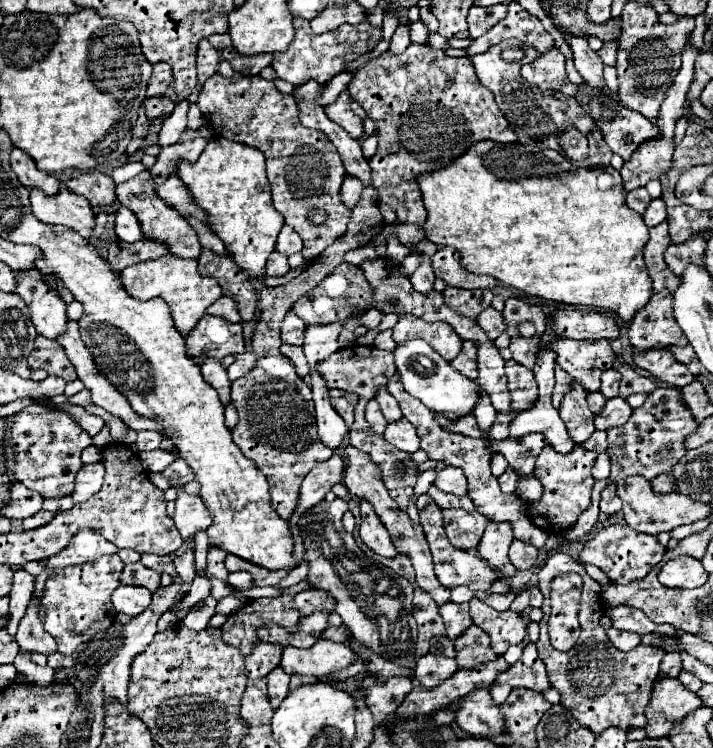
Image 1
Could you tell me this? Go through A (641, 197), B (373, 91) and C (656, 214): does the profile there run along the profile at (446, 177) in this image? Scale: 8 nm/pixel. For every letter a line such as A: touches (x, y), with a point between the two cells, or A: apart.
A: touches (629, 206)
B: touches (451, 163)
C: touches (644, 221)

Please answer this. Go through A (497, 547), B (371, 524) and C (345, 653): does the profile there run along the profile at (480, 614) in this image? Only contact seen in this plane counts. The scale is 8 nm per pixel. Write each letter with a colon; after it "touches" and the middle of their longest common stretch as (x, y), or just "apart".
A: apart
B: apart
C: apart

